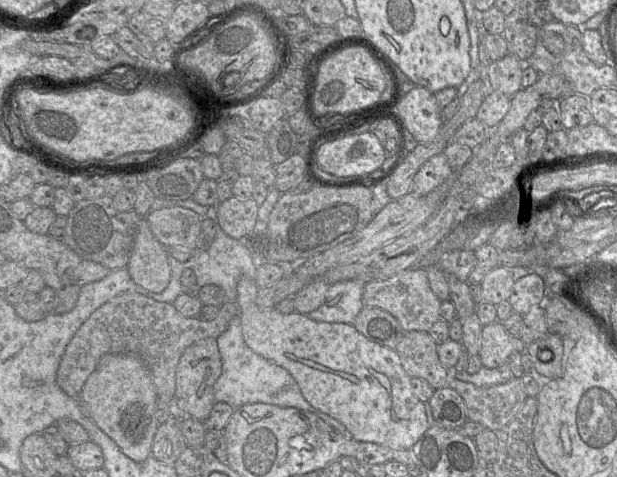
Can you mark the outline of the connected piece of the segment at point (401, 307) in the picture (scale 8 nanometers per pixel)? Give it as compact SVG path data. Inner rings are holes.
M427 268L403 270L385 280L367 282L363 286L364 306L378 307L391 314L405 331L426 331L440 319L441 301L432 292Z

